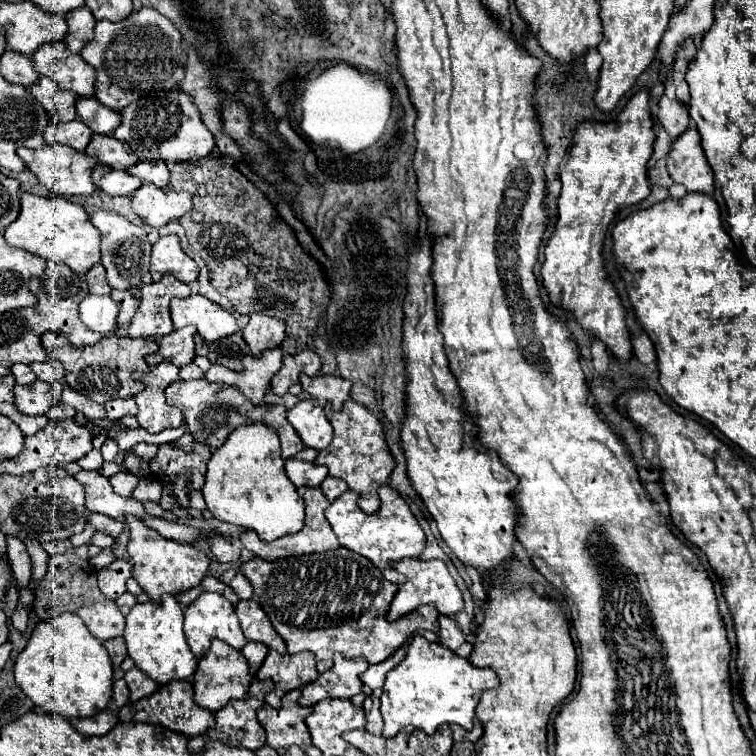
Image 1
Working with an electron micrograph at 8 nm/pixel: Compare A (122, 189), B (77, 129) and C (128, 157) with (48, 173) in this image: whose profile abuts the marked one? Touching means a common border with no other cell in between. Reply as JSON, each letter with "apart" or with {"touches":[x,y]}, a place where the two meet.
{"A":{"touches":[92,178]},"B":{"touches":[65,145]},"C":{"touches":[91,156]}}

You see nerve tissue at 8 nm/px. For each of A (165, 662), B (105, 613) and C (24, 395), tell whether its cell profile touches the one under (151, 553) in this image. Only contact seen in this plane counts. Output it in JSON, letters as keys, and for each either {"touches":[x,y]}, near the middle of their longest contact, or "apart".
{"A":{"touches":[161,597]},"B":"apart","C":"apart"}

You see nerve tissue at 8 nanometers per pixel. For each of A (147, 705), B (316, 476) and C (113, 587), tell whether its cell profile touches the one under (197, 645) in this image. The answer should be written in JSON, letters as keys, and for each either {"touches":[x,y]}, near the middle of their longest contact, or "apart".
{"A":"apart","B":"apart","C":"apart"}

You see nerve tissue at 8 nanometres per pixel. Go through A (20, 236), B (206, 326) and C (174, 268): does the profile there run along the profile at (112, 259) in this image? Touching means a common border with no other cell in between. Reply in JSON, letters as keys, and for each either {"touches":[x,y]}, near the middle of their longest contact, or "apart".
{"A":{"touches":[100,236]},"B":"apart","C":{"touches":[149,260]}}

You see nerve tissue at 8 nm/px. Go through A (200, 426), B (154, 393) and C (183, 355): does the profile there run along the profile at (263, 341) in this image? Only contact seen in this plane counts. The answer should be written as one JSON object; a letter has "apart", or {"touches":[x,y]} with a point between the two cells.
{"A":"apart","B":"apart","C":"apart"}

